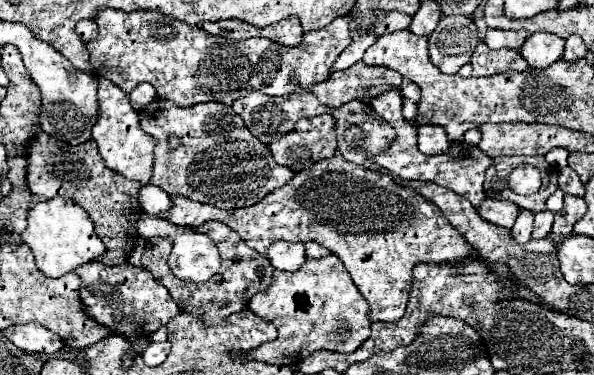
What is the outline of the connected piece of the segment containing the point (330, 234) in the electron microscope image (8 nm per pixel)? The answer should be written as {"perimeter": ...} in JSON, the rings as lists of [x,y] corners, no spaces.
{"perimeter":[[[340,152],[316,162],[308,170],[300,170],[276,194],[272,192],[268,198],[244,210],[228,212],[178,194],[172,194],[170,200],[170,210],[158,214],[160,218],[178,226],[200,226],[208,220],[220,220],[236,230],[264,258],[268,258],[268,244],[276,240],[320,242],[344,262],[356,288],[370,304],[372,320],[398,322],[404,316],[414,264],[454,262],[472,256],[472,246],[448,226],[448,220],[432,202],[396,184],[388,174],[346,162]]]}

